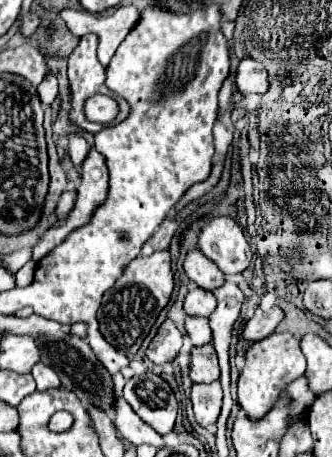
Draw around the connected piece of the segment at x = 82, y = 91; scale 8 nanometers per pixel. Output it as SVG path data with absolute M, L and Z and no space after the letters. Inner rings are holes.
M83 35L75 51L69 55L69 83L73 91L71 121L77 123L81 129L87 129L89 133L97 133L99 129L103 129L103 125L87 121L83 109L85 101L99 93L111 95L111 91L105 87L105 67L99 63L95 49L97 37Z

